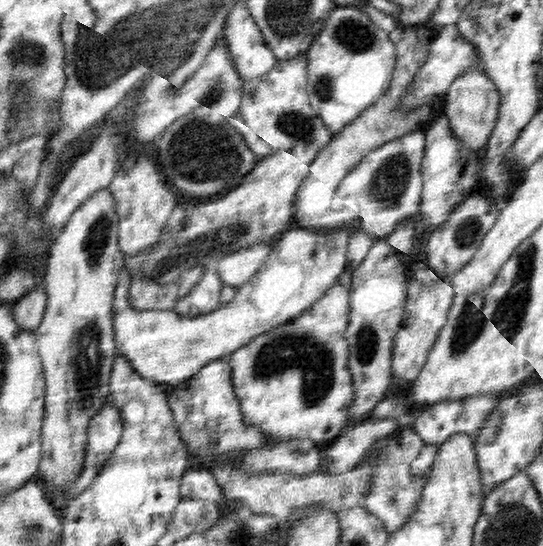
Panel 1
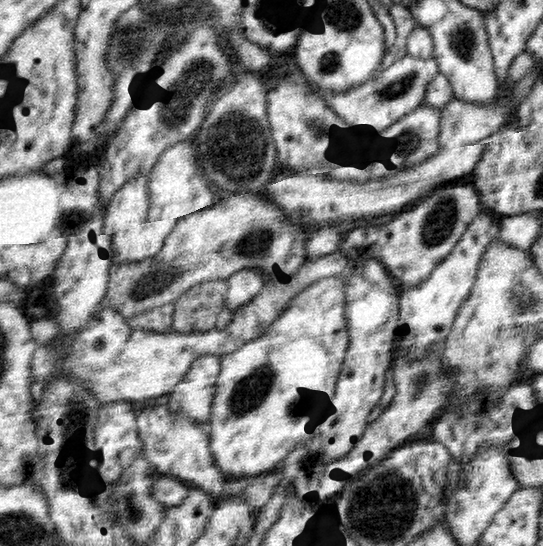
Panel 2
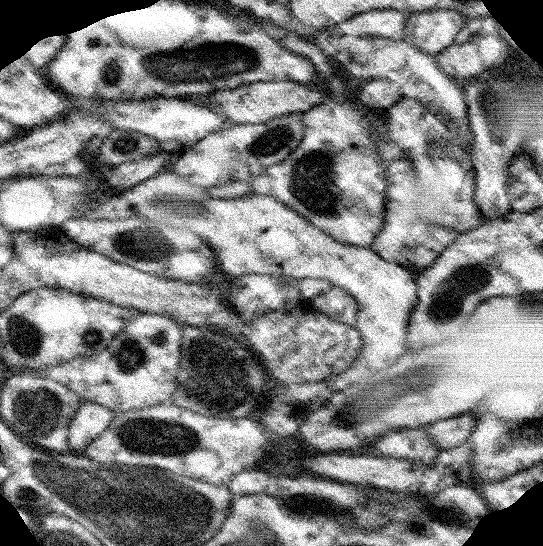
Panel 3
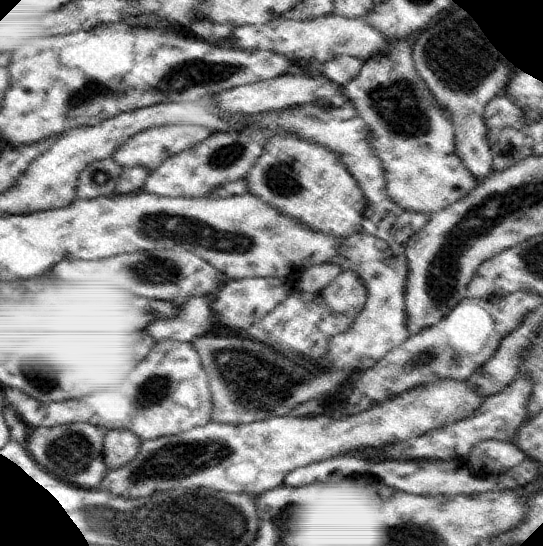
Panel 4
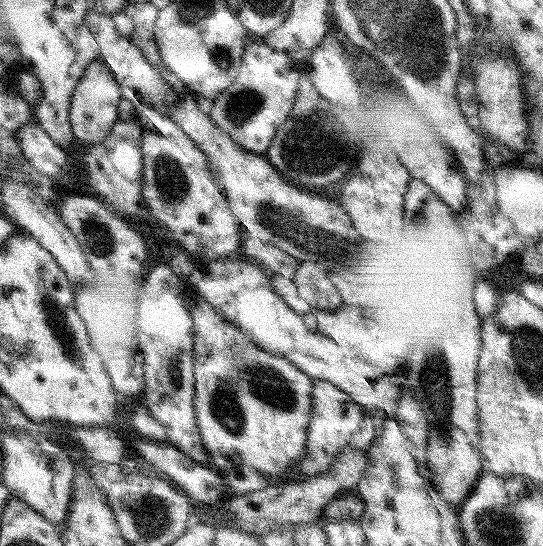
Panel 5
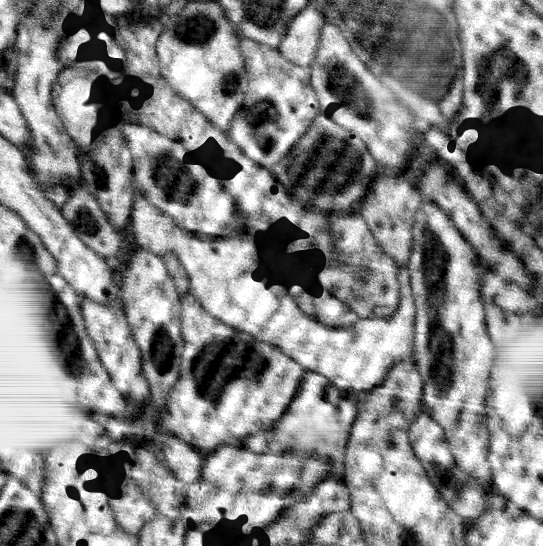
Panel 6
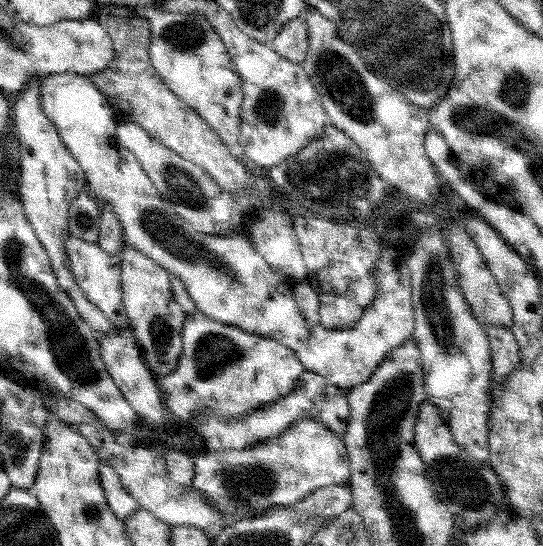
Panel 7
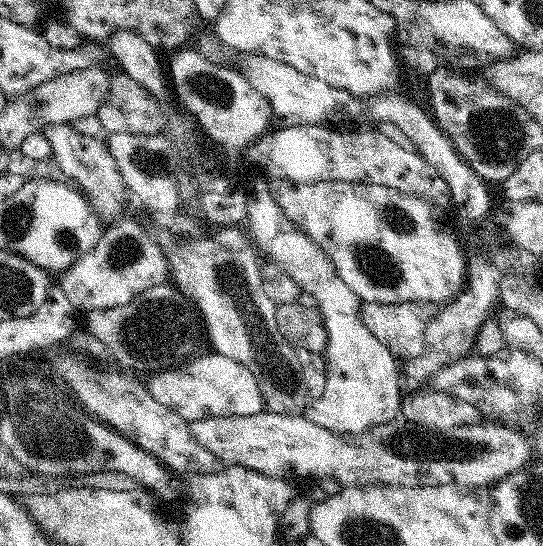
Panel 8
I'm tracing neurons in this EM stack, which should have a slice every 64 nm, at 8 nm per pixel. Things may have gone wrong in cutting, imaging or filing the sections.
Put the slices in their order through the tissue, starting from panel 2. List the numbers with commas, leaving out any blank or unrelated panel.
2, 8, 5, 1, 6, 3, 7, 4

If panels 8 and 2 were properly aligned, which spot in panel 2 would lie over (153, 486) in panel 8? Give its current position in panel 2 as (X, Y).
(79, 145)

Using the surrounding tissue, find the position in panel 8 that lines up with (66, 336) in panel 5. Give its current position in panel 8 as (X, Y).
(311, 56)

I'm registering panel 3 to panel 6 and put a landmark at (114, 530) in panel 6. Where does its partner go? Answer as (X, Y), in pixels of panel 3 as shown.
(399, 1)

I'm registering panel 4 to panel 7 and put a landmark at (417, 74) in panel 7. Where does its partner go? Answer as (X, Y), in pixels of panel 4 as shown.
(233, 517)

